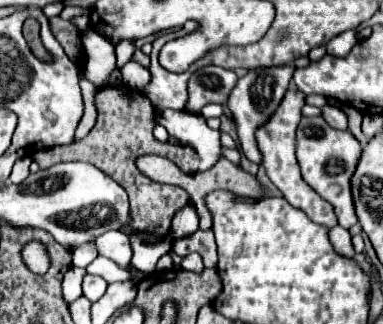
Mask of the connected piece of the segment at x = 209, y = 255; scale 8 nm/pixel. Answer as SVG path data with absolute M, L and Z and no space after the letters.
M198 229L196 233L176 239L172 245L172 253L185 257L186 255L198 252L206 262L206 267L215 267L218 262L217 245L212 229L202 231Z

